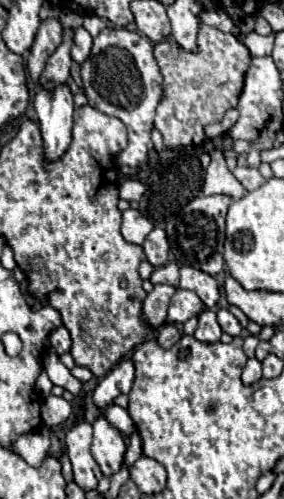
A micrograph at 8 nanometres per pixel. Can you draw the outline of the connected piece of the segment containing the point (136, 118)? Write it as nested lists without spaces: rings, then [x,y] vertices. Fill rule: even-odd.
[[[126,27],[102,29],[98,33],[98,37],[94,37],[94,47],[92,47],[90,57],[82,63],[82,83],[84,83],[84,91],[86,91],[90,105],[106,115],[118,117],[128,129],[128,147],[116,155],[116,163],[128,165],[128,167],[138,167],[140,163],[144,163],[148,159],[148,151],[152,147],[150,133],[154,129],[154,111],[162,97],[162,75],[154,61],[150,39],[144,35],[138,35],[136,31],[130,31]]]

